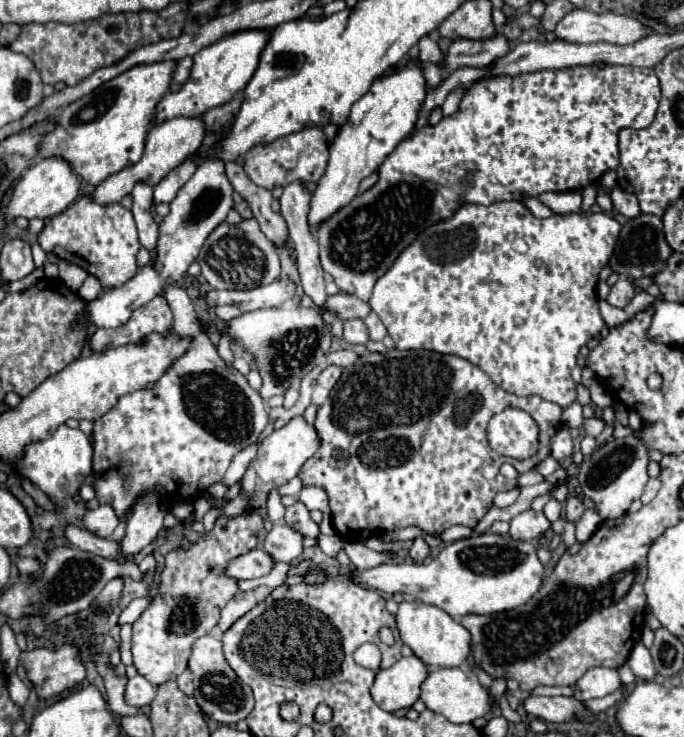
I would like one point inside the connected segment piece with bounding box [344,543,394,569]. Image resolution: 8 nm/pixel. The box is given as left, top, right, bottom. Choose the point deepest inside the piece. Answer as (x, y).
(360, 555)

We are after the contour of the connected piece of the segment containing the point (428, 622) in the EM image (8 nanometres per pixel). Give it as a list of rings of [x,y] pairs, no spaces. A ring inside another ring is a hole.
[[[414,601],[400,603],[396,613],[396,625],[400,631],[402,643],[406,643],[416,657],[420,657],[428,667],[462,667],[470,655],[470,631],[466,631],[458,621],[454,621],[440,607]]]

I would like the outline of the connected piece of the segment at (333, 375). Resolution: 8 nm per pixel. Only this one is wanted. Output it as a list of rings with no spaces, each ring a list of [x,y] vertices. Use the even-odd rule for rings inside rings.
[[[336,365],[326,367],[326,369],[320,373],[318,383],[320,383],[322,387],[326,387],[326,389],[332,389],[334,383],[340,379],[340,375],[342,375],[342,369],[340,369],[340,367],[336,367]]]

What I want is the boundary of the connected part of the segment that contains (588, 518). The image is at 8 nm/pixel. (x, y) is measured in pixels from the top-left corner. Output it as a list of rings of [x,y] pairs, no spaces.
[[[584,509],[584,513],[576,521],[576,539],[580,543],[586,543],[600,523],[602,523],[602,519],[594,509]]]

